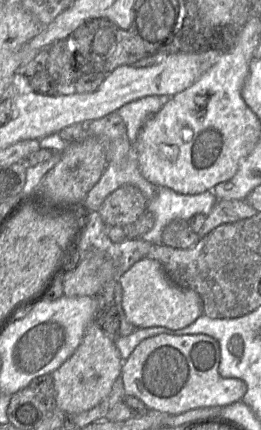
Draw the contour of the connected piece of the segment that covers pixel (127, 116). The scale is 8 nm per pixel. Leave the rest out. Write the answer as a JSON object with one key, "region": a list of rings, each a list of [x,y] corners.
{"region":[[[146,96],[123,105],[117,112],[127,129],[130,142],[139,152],[140,128],[150,116],[161,110],[169,98],[166,96]]]}

